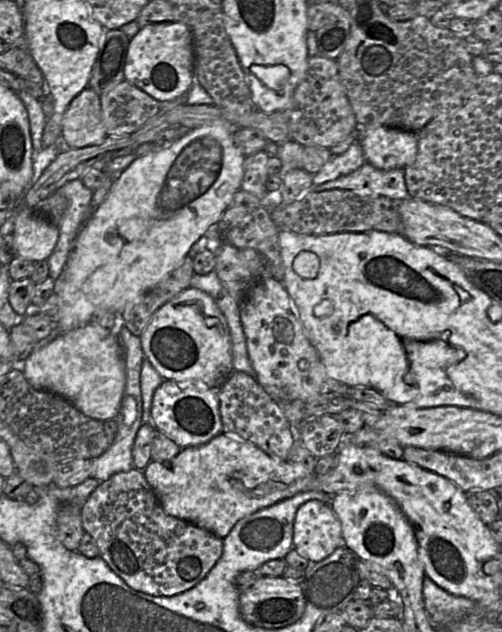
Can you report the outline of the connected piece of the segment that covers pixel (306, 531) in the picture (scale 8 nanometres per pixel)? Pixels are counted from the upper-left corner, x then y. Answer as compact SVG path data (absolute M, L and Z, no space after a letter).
M308 500L296 511L293 524L293 548L312 563L328 557L343 544L342 524L331 505Z

